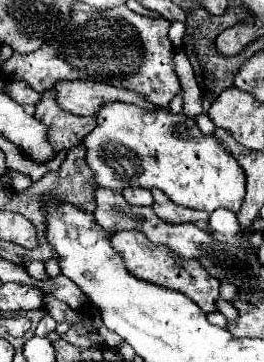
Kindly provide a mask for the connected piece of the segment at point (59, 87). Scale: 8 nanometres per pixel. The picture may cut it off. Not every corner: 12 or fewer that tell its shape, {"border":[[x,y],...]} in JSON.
{"border":[[57,81],[57,105],[93,115],[107,101],[155,109],[133,91],[97,81]]}

